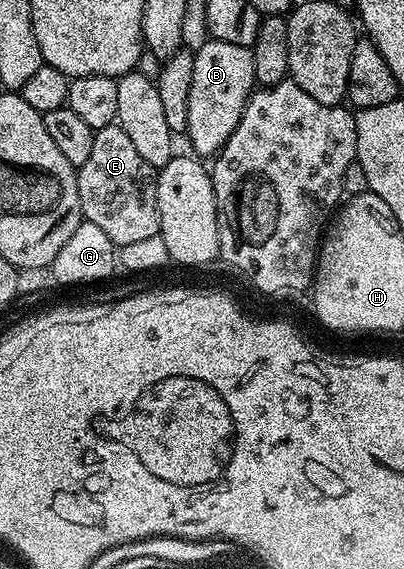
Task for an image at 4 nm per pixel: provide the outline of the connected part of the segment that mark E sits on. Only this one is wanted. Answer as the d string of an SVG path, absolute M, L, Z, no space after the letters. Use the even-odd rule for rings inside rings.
M113 123L96 130L90 156L76 171L81 218L94 223L94 227L99 227L118 247L159 237L157 172L142 159L120 125Z

